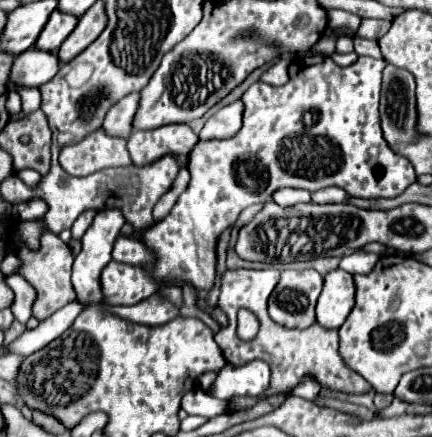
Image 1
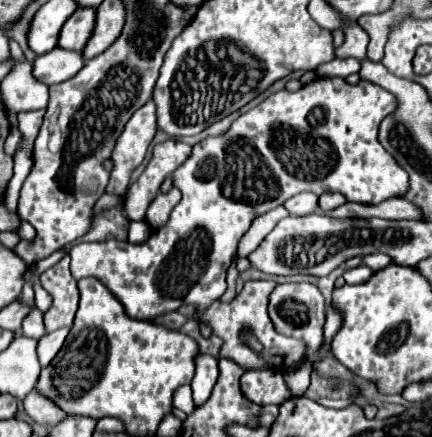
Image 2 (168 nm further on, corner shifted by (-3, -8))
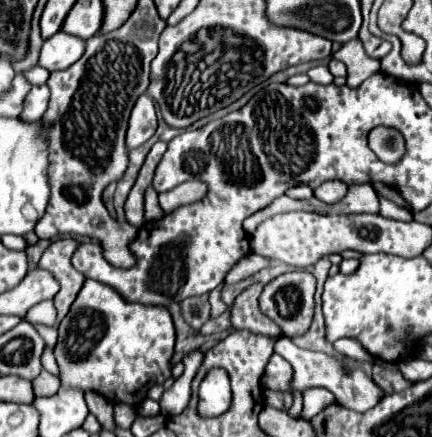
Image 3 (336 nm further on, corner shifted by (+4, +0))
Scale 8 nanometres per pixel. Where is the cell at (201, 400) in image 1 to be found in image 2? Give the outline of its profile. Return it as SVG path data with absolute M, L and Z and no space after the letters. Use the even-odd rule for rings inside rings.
M182 386L178 392L176 392L176 396L174 396L174 406L178 408L178 410L182 410L184 414L192 414L194 412L194 398L192 398L192 390L190 390L190 386Z

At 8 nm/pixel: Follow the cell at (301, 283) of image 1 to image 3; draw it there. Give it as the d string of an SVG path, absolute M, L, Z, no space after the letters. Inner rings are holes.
M305 270L285 272L263 288L259 306L261 306L263 314L267 314L283 330L285 336L299 336L309 328L309 324L313 320L313 306L315 306L313 294L315 294L315 276L313 274L309 274Z

